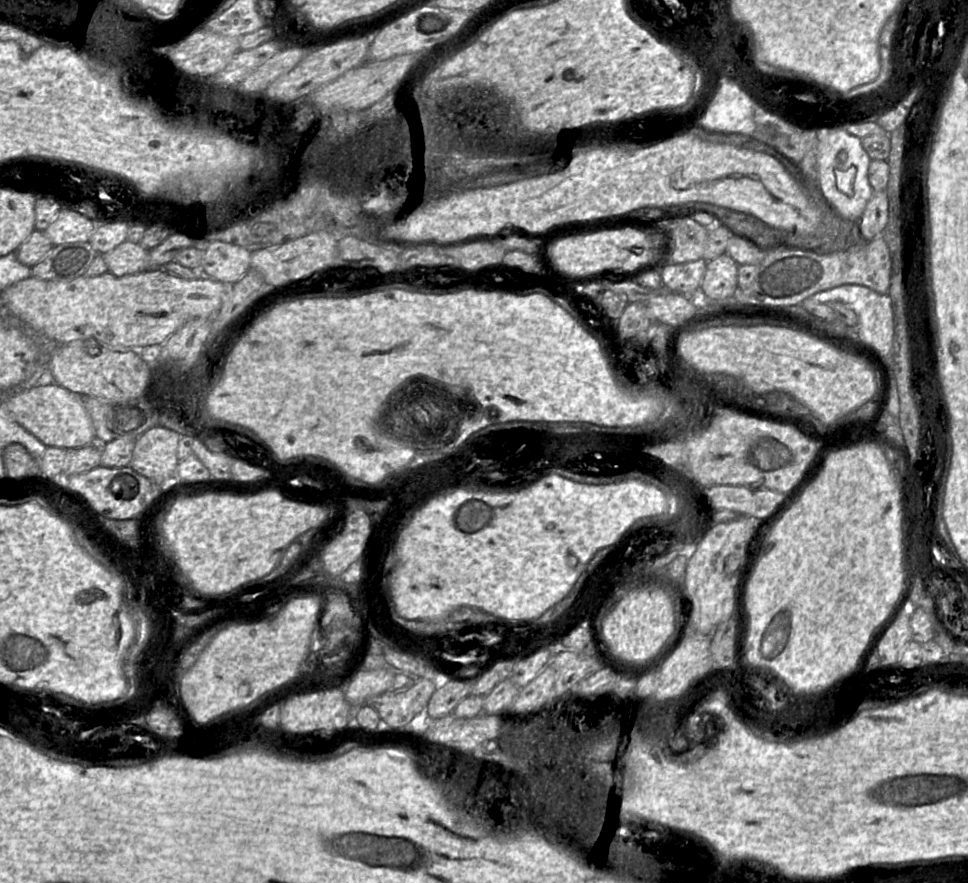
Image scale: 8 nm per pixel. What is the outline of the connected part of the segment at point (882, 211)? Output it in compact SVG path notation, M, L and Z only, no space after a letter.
M874 192L858 220L861 240L872 241L881 236L888 220L888 198L886 192Z

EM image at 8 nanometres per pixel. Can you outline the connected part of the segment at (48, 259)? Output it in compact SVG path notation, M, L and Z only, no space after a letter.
M71 242L53 246L47 255L36 263L32 269L32 276L42 280L73 280L84 275L98 252L88 242Z

